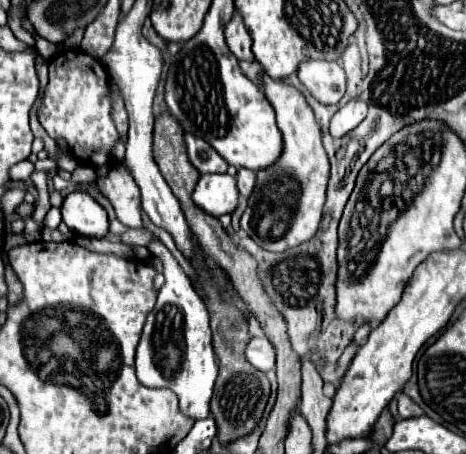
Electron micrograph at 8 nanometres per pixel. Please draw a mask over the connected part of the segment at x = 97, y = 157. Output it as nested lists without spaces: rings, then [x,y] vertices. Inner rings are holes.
[[[67,49],[49,61],[49,85],[39,109],[39,123],[47,135],[55,141],[65,139],[69,151],[79,165],[103,169],[113,161],[113,147],[119,141],[119,133],[111,121],[109,101],[109,75],[103,63],[81,49]]]

